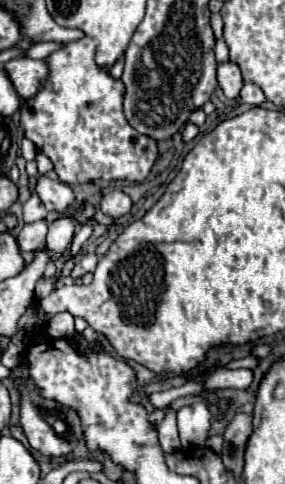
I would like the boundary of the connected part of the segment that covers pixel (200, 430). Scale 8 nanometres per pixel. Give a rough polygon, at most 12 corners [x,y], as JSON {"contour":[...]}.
{"contour":[[204,403],[180,407],[182,447],[204,447],[212,415]]}

